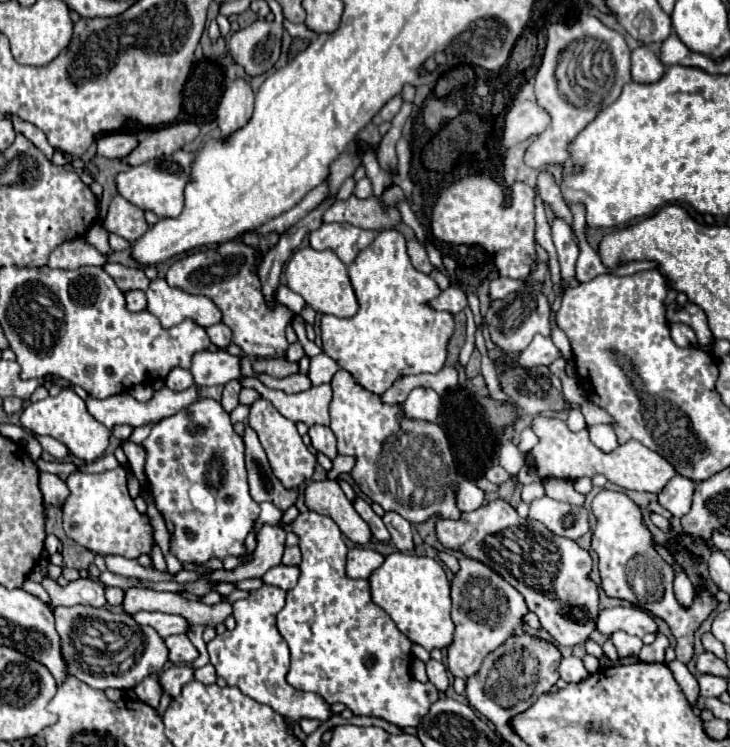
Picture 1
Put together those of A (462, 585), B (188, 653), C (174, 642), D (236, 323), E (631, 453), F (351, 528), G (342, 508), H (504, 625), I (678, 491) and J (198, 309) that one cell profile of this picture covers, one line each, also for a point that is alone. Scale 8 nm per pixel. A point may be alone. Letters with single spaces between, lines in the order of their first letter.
A H
B C
D
E
F G
I
J

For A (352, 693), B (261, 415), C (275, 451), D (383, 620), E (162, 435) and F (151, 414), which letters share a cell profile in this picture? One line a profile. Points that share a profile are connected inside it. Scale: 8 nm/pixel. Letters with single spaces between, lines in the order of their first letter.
A D
B C
E
F

